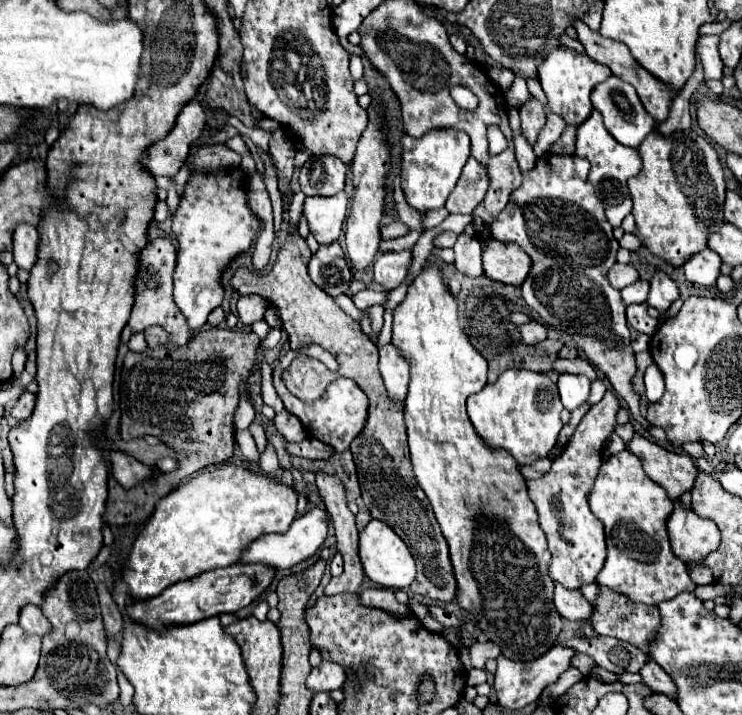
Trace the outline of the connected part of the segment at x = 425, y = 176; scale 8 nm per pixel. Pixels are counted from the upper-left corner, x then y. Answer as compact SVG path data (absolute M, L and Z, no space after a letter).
M435 129L423 135L421 139L413 139L405 135L401 143L403 143L401 187L403 187L407 203L413 209L423 213L445 207L445 201L461 175L461 167L470 157L469 135L455 129Z

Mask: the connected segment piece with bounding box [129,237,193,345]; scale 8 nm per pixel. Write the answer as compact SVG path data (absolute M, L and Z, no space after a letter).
M159 237L153 243L145 247L141 253L141 265L135 281L135 305L133 305L133 319L129 319L129 325L133 331L143 331L145 327L151 325L161 325L173 343L185 345L193 337L191 329L187 327L187 319L179 311L179 307L173 301L173 271L175 271L175 261L177 261L177 249L167 237Z

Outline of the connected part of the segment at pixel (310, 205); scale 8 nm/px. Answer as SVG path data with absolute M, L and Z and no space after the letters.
M345 191L333 197L305 197L303 215L319 245L329 245L339 239L347 217L347 205L349 197Z

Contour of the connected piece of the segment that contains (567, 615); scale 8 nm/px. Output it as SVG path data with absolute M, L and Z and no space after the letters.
M555 583L555 607L563 619L585 621L593 615L593 605L577 591L569 591Z

